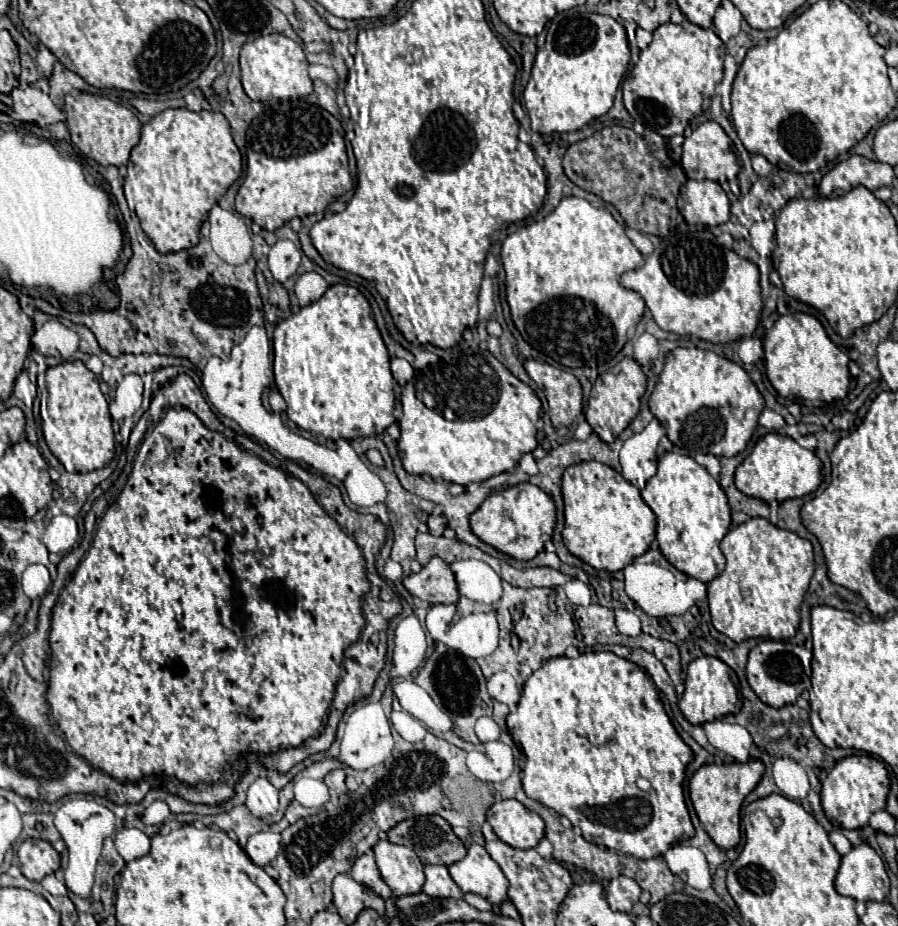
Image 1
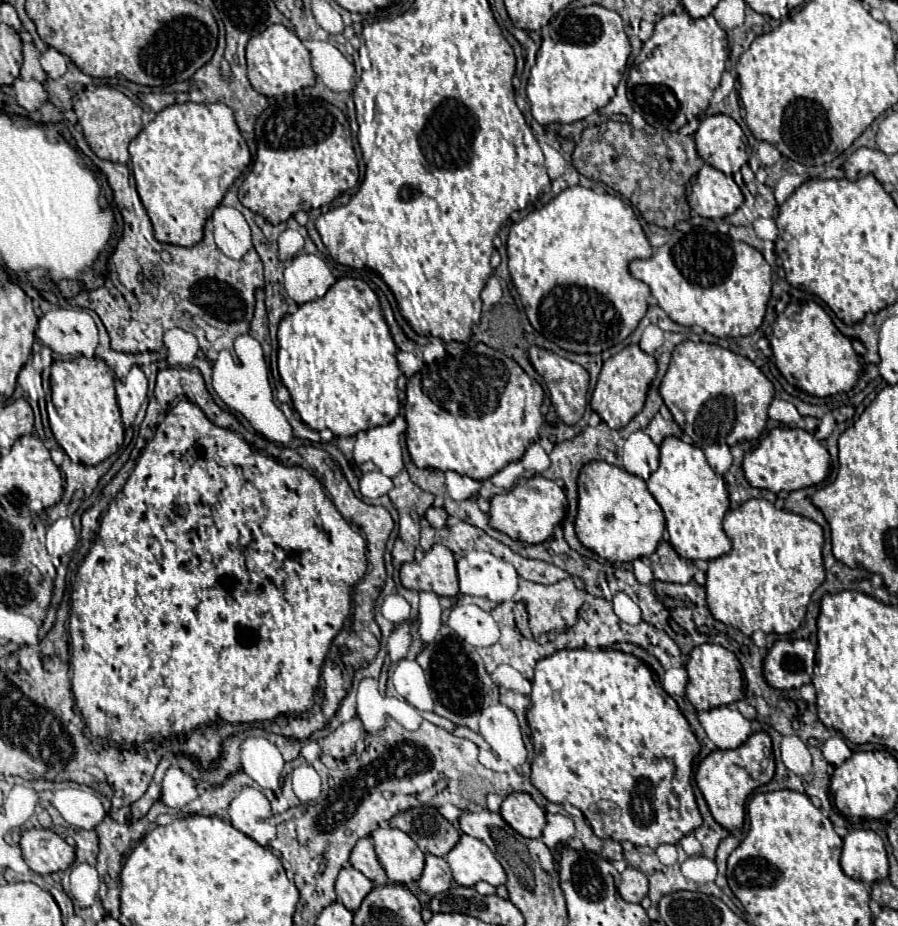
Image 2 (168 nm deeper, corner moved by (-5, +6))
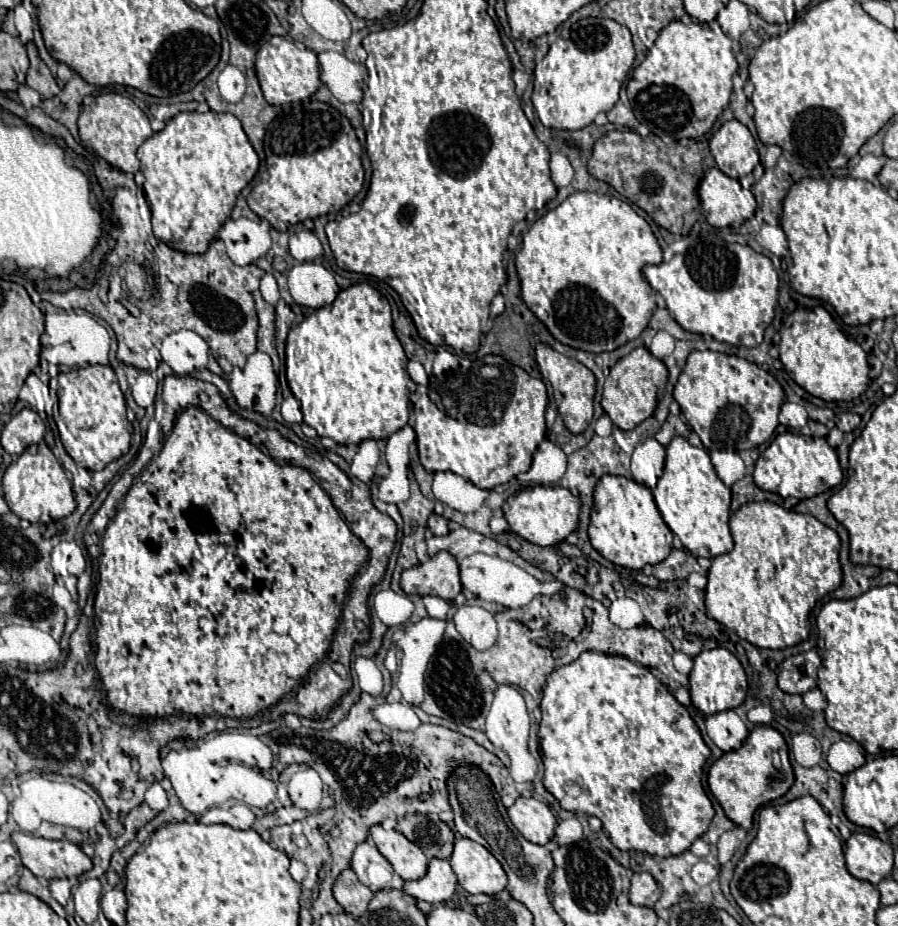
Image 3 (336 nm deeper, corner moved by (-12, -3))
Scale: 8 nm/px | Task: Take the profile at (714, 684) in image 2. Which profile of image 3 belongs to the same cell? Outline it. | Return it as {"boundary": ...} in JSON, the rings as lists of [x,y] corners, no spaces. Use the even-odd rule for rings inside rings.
{"boundary":[[[716,647],[710,651],[702,651],[694,657],[694,667],[690,671],[690,697],[692,703],[706,715],[714,715],[718,711],[726,709],[736,709],[738,705],[744,703],[746,691],[748,691],[748,681],[746,673],[740,665],[740,661],[724,647]]]}

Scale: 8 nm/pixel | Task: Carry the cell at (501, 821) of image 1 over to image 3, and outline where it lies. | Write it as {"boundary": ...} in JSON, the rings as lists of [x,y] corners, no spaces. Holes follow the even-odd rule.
{"boundary":[[[518,797],[516,803],[508,809],[508,817],[530,843],[546,845],[554,839],[556,817],[546,803],[534,797]]]}

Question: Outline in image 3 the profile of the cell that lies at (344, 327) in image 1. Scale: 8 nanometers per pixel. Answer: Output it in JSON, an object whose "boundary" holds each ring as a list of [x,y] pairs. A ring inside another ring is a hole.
{"boundary":[[[366,283],[352,285],[344,291],[340,291],[338,297],[334,299],[334,303],[316,309],[300,325],[292,327],[290,335],[286,339],[286,377],[288,377],[288,385],[294,393],[294,397],[300,401],[304,423],[314,427],[320,437],[330,437],[340,445],[356,445],[364,439],[376,439],[376,441],[378,439],[388,439],[392,433],[396,433],[398,429],[402,429],[408,423],[408,393],[410,393],[408,383],[410,383],[410,377],[408,377],[408,371],[406,371],[406,363],[408,363],[408,357],[406,357],[406,353],[402,349],[402,343],[398,341],[398,337],[394,333],[394,327],[392,327],[392,311],[390,311],[388,299]]]}

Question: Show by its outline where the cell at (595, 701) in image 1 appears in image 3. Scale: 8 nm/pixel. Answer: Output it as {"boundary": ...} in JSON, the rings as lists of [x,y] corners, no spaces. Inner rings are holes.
{"boundary":[[[586,651],[576,661],[564,665],[564,667],[558,667],[556,671],[552,671],[548,675],[548,683],[544,687],[544,697],[540,703],[540,711],[542,711],[542,719],[540,719],[540,729],[538,729],[538,741],[540,741],[540,749],[542,749],[542,763],[546,769],[544,771],[544,787],[560,801],[562,809],[572,811],[572,813],[584,813],[584,815],[598,817],[602,821],[604,831],[610,835],[610,841],[622,851],[644,851],[648,855],[672,857],[672,855],[680,855],[682,851],[690,849],[694,839],[706,833],[706,829],[714,817],[712,801],[708,799],[708,795],[702,787],[702,773],[704,773],[706,759],[710,757],[710,749],[704,743],[700,729],[696,727],[696,723],[690,717],[690,713],[686,711],[686,707],[682,707],[676,701],[672,691],[664,683],[660,683],[650,673],[650,669],[638,667],[632,661],[628,661],[626,657],[618,657],[618,655],[612,657],[612,655],[604,655],[598,651]]]}

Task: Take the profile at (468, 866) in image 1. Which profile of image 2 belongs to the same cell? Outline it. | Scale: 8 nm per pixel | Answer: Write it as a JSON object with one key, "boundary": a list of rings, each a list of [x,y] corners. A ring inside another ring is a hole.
{"boundary":[[[461,834],[457,846],[445,856],[453,870],[453,880],[459,886],[475,886],[479,880],[485,880],[493,886],[501,886],[507,880],[507,874],[495,854],[477,838]]]}

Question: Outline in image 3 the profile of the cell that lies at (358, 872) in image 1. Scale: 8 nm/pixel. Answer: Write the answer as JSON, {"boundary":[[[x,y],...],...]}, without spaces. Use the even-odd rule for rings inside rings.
{"boundary":[[[372,839],[362,841],[354,849],[354,857],[350,867],[358,875],[358,879],[372,891],[380,889],[402,889],[404,881],[402,877],[392,869],[392,865],[382,857],[382,853],[376,849]]]}

